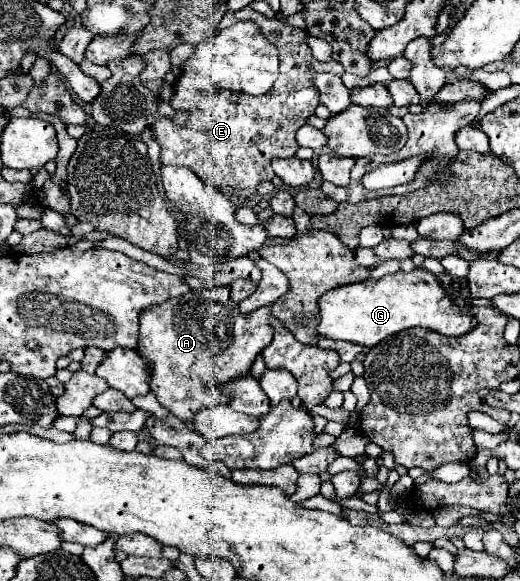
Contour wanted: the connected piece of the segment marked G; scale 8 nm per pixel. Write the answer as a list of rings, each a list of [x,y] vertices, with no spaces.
[[[421,268],[413,272],[387,274],[379,280],[367,278],[357,284],[347,284],[325,292],[319,298],[321,322],[317,334],[333,340],[347,340],[361,346],[375,346],[381,340],[407,330],[407,328],[429,328],[445,336],[463,336],[469,332],[477,320],[461,312],[445,294],[439,280]]]

